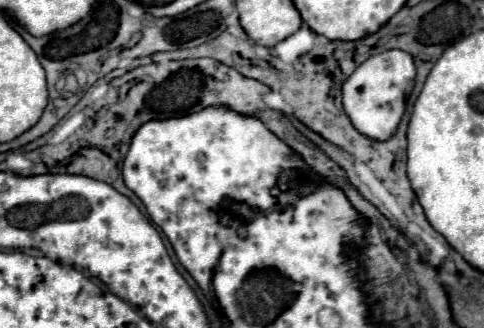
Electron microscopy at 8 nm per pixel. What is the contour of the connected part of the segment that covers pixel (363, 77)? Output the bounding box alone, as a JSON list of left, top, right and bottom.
[343,50,415,141]

